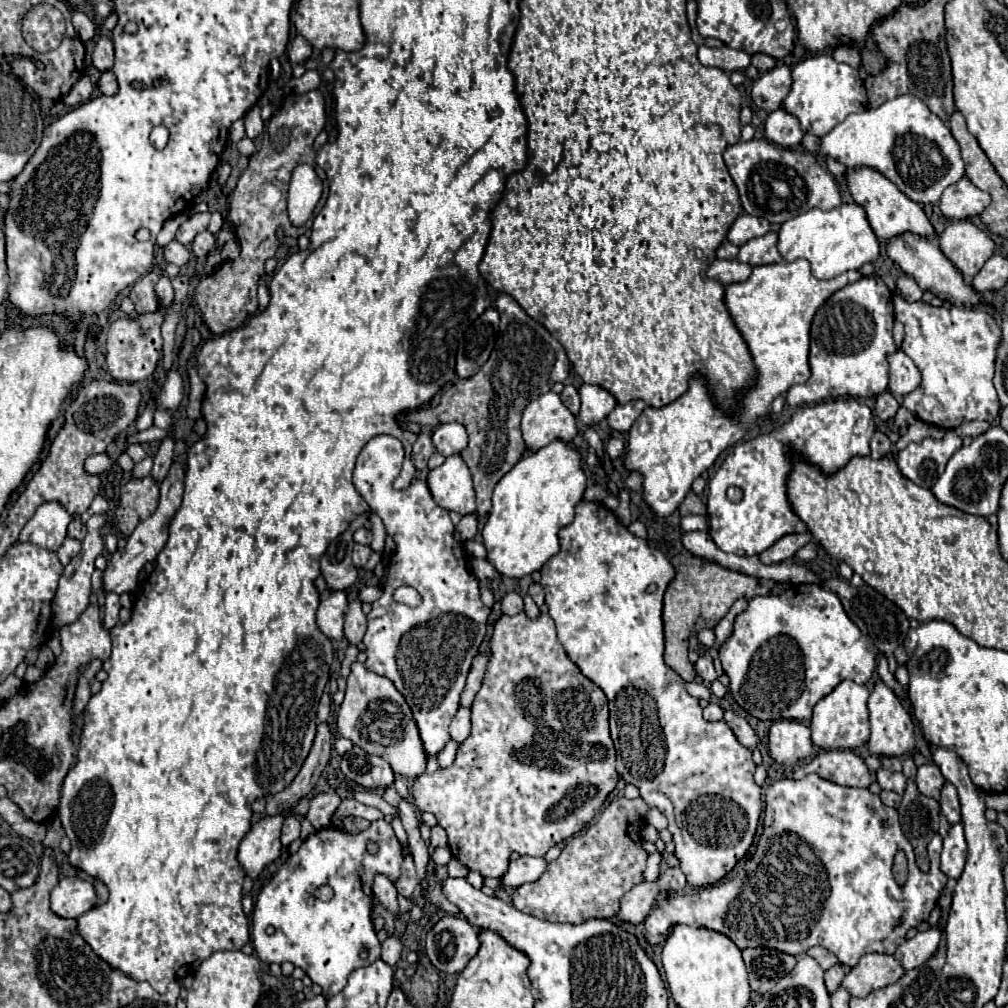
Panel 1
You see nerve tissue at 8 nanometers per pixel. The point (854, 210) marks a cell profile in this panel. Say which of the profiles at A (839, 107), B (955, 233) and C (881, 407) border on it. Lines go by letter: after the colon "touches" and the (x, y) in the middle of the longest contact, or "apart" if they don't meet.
A: apart
B: apart
C: apart

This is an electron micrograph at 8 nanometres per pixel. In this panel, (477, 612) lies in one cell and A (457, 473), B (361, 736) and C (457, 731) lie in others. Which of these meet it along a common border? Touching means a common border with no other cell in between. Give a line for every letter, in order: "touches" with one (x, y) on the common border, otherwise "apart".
A: touches (433, 497)
B: touches (405, 702)
C: touches (451, 721)

